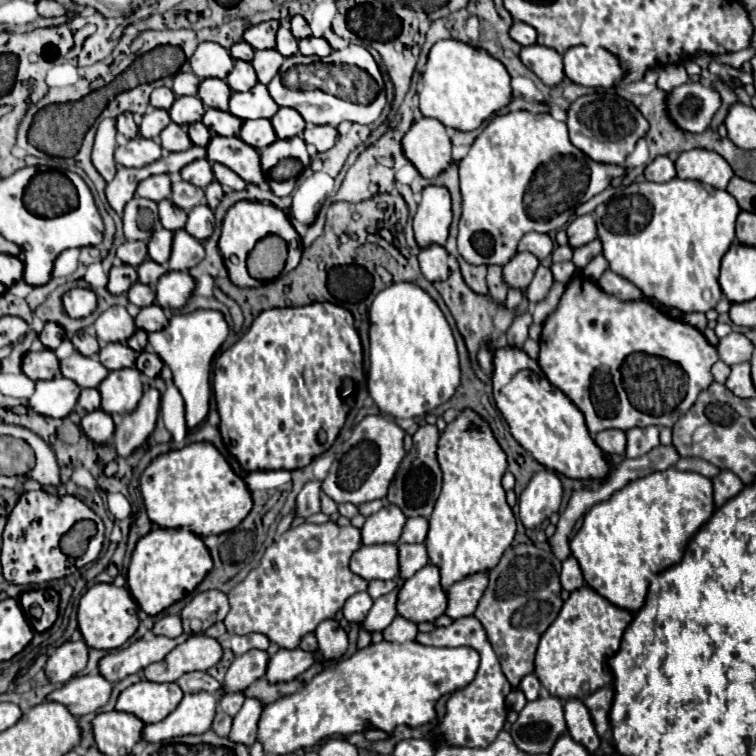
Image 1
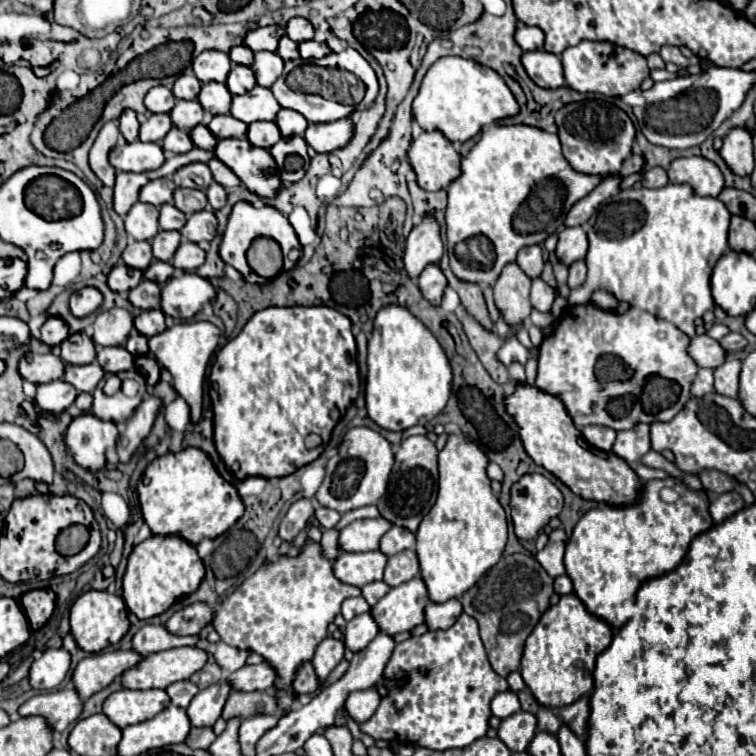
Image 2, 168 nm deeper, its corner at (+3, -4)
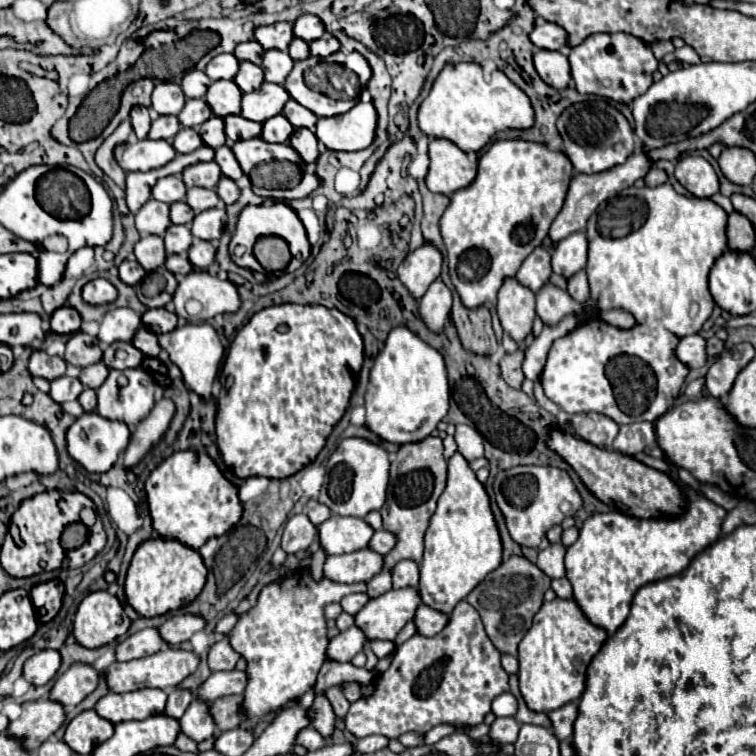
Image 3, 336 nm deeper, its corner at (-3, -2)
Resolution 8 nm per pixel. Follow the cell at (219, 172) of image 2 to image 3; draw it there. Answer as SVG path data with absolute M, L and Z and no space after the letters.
M221 146L219 150L215 150L215 162L219 164L223 176L227 176L227 178L231 178L231 180L239 180L239 178L243 176L241 166L239 166L239 162L235 160L235 156L233 156L233 152L231 152L229 146Z

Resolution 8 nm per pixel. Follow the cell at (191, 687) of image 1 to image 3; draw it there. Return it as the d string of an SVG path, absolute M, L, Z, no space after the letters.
M173 688L169 692L169 698L167 698L167 708L165 708L165 714L167 716L173 716L173 718L181 718L183 712L187 710L187 706L191 704L193 696L189 690L181 690L181 688Z

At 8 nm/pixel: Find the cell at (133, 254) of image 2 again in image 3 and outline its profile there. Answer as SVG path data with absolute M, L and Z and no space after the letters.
M143 236L137 244L135 244L135 258L137 262L147 270L157 270L159 266L163 266L165 262L165 248L163 248L163 240L159 236Z

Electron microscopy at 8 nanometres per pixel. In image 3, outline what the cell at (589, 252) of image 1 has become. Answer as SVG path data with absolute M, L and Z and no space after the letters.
M579 270L575 276L569 278L567 292L577 302L583 302L583 300L589 298L589 282L587 282L587 272L585 270Z

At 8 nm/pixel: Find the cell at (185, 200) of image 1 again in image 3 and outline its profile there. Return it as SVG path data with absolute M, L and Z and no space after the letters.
M189 188L185 202L195 210L195 212L203 212L209 208L215 208L219 204L219 196L215 190L207 190L207 188Z

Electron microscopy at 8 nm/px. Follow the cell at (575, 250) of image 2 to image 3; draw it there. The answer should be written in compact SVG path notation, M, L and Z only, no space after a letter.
M575 232L563 238L551 258L553 272L571 278L575 272L583 270L587 264L587 236L585 232Z

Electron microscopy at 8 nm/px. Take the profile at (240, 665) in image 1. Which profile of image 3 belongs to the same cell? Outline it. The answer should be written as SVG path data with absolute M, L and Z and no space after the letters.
M195 698L179 720L181 732L187 734L189 738L193 738L195 742L203 742L203 740L211 738L215 732L215 722L211 722L211 714L207 714L207 706L211 706L211 704L199 702L199 698Z

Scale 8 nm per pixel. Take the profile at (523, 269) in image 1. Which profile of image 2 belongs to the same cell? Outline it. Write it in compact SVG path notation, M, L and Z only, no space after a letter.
M507 264L505 272L497 278L493 286L495 304L501 312L501 318L509 326L519 326L525 318L531 314L531 302L529 302L529 288L531 280L521 272L517 264Z

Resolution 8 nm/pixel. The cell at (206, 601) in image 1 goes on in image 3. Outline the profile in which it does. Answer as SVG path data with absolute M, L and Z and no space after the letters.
M179 614L179 616L171 616L161 628L159 628L159 634L161 638L171 644L171 646L177 646L185 640L189 640L195 632L203 630L205 628L205 620L199 616L199 614Z

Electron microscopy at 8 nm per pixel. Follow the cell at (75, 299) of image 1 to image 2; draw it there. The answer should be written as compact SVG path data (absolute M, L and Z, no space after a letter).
M85 286L71 294L71 312L73 316L83 318L97 312L101 302L103 302L103 294L93 286Z

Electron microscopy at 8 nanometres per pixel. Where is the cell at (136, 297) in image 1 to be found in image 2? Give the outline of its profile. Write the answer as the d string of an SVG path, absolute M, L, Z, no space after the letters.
M143 280L139 286L135 286L129 292L129 300L131 300L133 306L137 306L141 310L159 310L161 308L159 286L151 280Z

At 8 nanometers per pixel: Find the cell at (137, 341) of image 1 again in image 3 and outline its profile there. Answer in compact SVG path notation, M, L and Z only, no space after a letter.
M141 326L133 338L133 346L137 350L141 350L145 356L157 356L159 354L159 344L157 344L157 336L151 334L151 330L147 330L145 326Z

